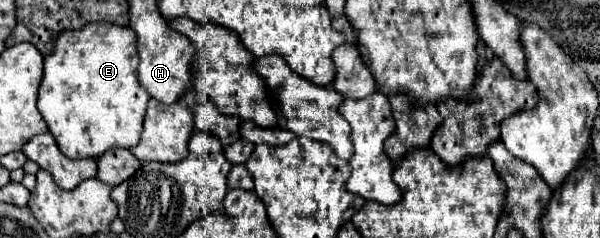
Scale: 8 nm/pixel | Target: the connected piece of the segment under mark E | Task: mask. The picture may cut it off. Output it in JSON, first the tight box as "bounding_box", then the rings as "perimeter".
{"bounding_box":[37,22,149,158],"perimeter":[[[93,22],[81,30],[61,32],[55,38],[53,52],[45,56],[45,72],[39,86],[37,108],[65,156],[97,158],[109,148],[131,148],[139,142],[149,94],[137,82],[137,64],[139,56],[133,30],[111,22]]]}

